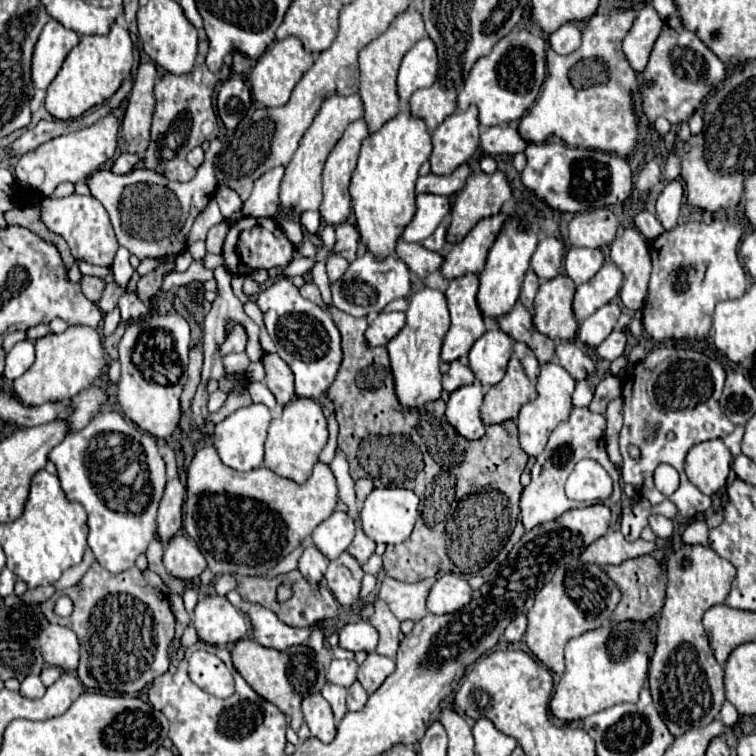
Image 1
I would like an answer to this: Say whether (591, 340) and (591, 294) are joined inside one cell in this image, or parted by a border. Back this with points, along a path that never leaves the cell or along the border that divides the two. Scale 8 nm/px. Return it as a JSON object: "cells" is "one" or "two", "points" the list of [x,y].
{"cells":"two","points":[[579,323],[594,314],[602,306],[616,300]]}

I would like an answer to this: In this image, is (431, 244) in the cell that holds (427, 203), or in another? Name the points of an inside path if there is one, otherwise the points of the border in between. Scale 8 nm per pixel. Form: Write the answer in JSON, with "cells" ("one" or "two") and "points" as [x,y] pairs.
{"cells":"two","points":[[422,243],[436,231],[440,222],[445,220],[447,215],[450,215]]}

